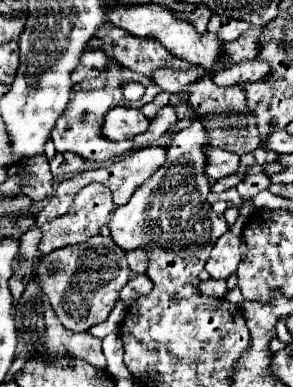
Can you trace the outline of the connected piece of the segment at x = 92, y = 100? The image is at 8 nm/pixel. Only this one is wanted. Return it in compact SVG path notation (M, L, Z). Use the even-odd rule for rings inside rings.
M107 76L107 78L93 78L93 80L83 80L79 84L73 86L71 90L71 102L67 104L67 110L59 116L59 122L55 124L53 134L51 134L51 140L55 144L55 150L57 152L73 152L73 154L79 154L85 162L89 164L103 164L111 158L117 156L119 158L125 158L127 154L131 154L133 150L133 140L123 140L123 142L111 142L109 138L103 138L103 118L105 114L115 108L115 106L129 106L129 108L141 108L146 103L151 102L153 98L159 92L161 88L155 83L151 82L149 78L145 78L145 93L137 102L127 102L123 98L123 82L115 80L113 82L113 76Z

